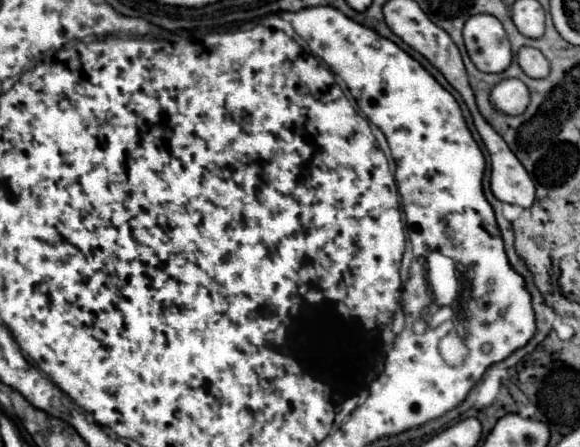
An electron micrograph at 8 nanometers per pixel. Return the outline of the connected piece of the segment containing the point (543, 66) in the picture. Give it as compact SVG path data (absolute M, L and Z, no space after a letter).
M521 47L517 61L519 61L521 69L525 71L525 75L529 75L533 79L545 79L545 75L549 75L549 61L543 57L543 53L539 49Z

